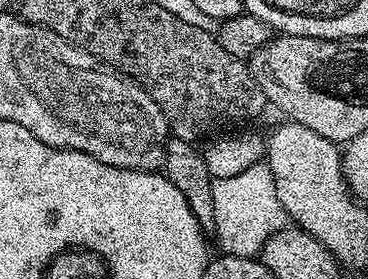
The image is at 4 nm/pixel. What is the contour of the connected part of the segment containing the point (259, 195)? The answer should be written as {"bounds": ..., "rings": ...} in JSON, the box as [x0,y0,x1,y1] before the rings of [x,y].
{"bounds":[211,163,289,258],"rings":[[[259,163],[234,177],[213,180],[211,193],[214,200],[215,238],[223,255],[253,258],[274,233],[289,226],[285,207],[278,201],[273,175],[267,164]]]}

